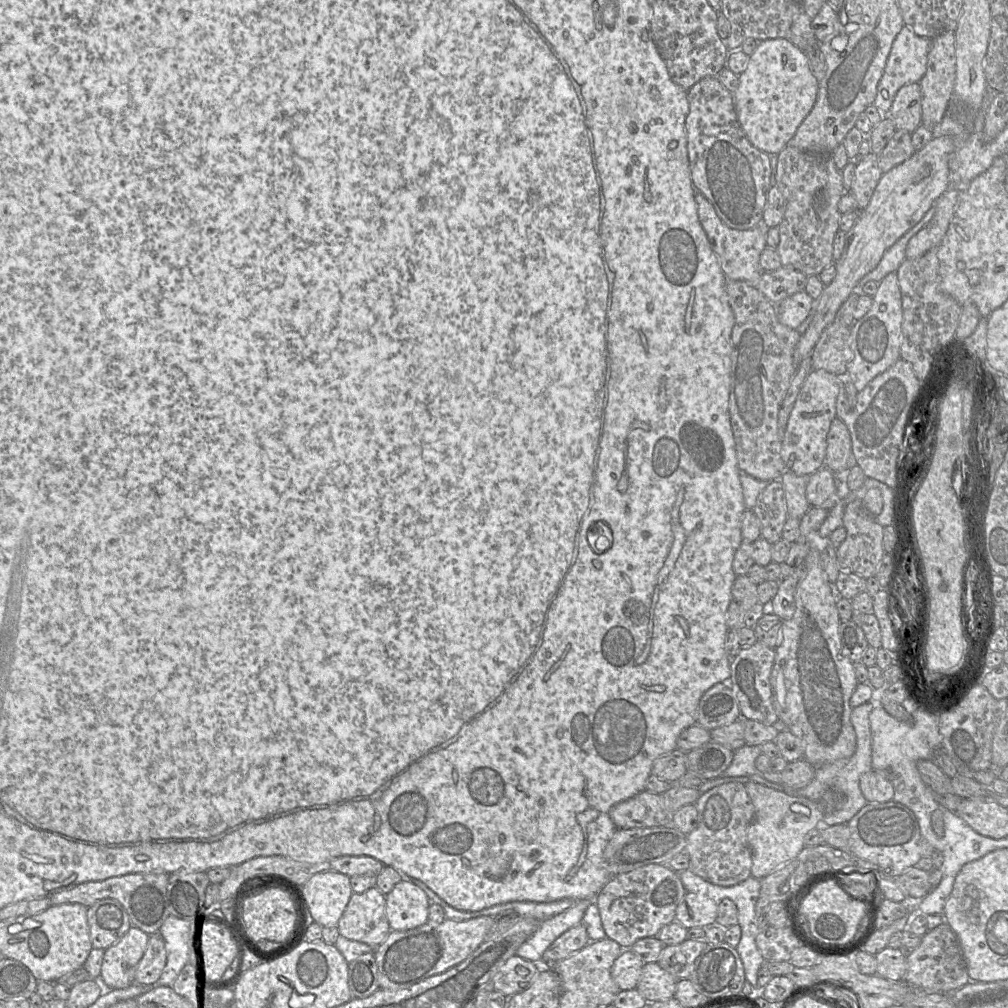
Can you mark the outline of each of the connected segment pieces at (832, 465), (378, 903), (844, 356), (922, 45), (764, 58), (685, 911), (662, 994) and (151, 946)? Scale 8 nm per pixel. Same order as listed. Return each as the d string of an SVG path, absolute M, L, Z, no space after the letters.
M835 418L829 428L824 466L832 472L847 472L856 465L851 437L845 423Z
M376 887L352 894L337 923L340 936L376 948L391 931L385 906L386 895Z
M832 322L826 327L811 352L812 370L823 369L844 376L847 364L853 359L850 348L850 327Z
M908 26L896 36L873 102L883 114L890 110L898 90L919 82L926 73L931 41L918 36Z
M787 38L761 41L754 53L749 55L747 68L738 78L739 85L733 96L740 125L754 147L771 156L777 156L813 108L819 80L812 73L805 52Z
M687 892L678 904L674 922L685 928L707 928L715 923L718 904L706 895Z
M657 962L645 963L635 989L648 1003L667 1000L674 996L678 980Z
M159 932L149 935L145 953L135 970L134 983L140 985L155 984L163 972L166 960L167 953L163 937Z

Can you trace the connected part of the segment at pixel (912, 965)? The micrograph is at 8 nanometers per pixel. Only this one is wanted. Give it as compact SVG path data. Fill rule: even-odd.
M945 921L921 937L920 944L907 952L906 962L903 981L925 992L953 992L970 981L959 938Z

